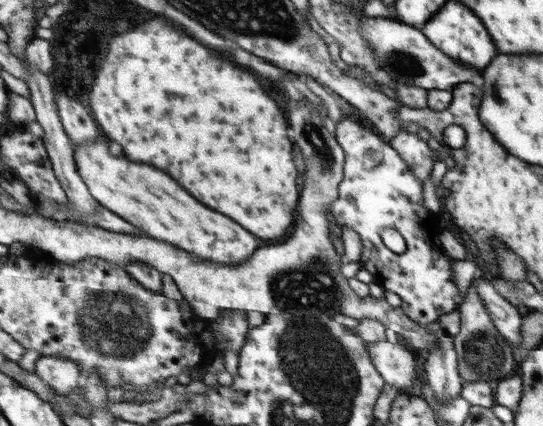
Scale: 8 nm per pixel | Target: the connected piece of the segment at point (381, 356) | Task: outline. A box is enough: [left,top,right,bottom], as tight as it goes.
[367,340,417,392]

